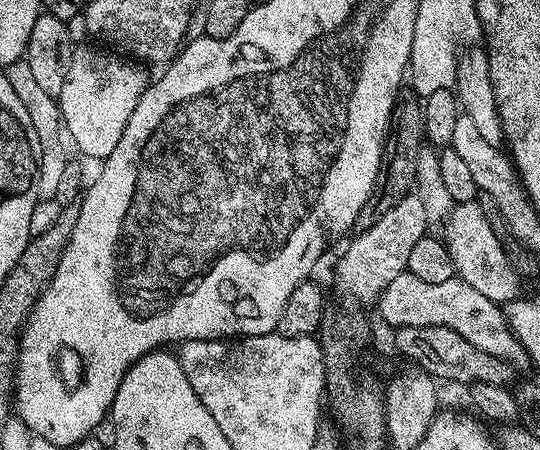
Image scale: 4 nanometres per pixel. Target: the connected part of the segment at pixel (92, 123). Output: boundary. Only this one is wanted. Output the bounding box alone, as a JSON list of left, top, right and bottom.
[58,44,150,162]

